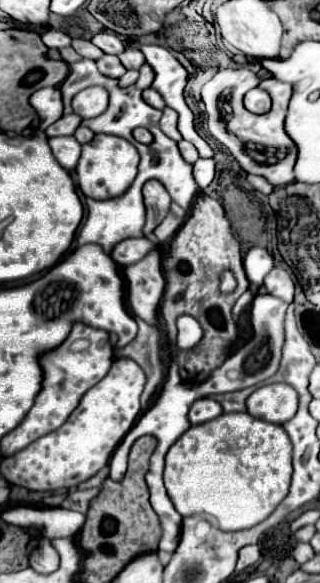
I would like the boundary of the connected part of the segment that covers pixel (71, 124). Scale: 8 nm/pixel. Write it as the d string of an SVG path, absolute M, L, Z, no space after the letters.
M76 113L62 115L56 123L52 123L52 125L46 129L46 135L48 135L48 137L56 137L56 135L72 135L80 123L82 123L82 117L76 115Z

